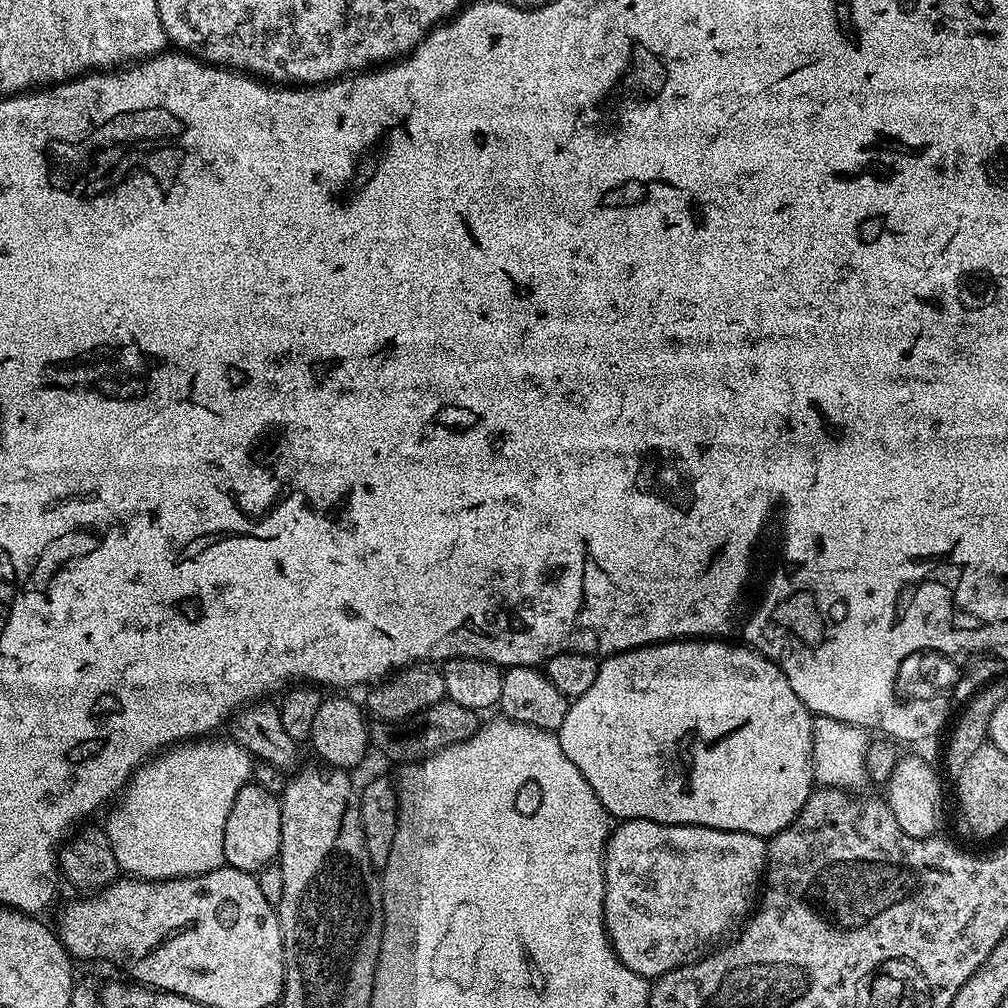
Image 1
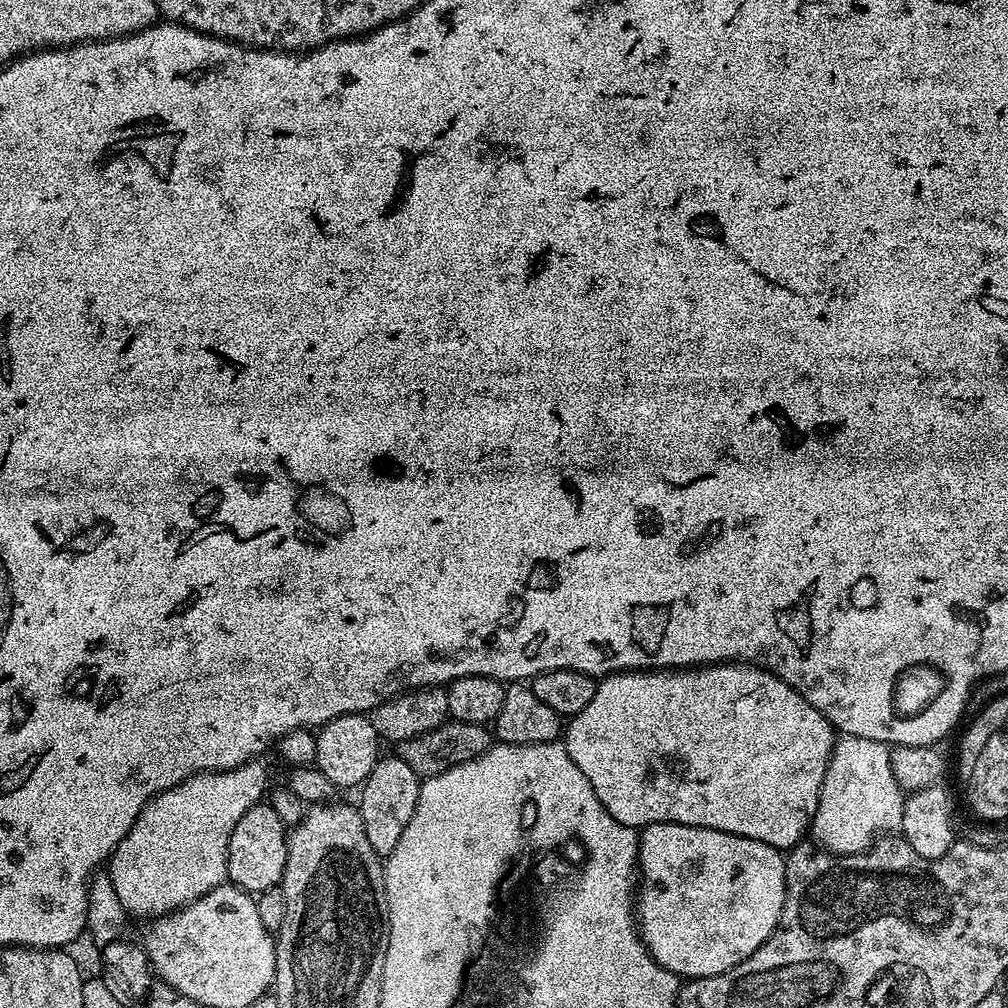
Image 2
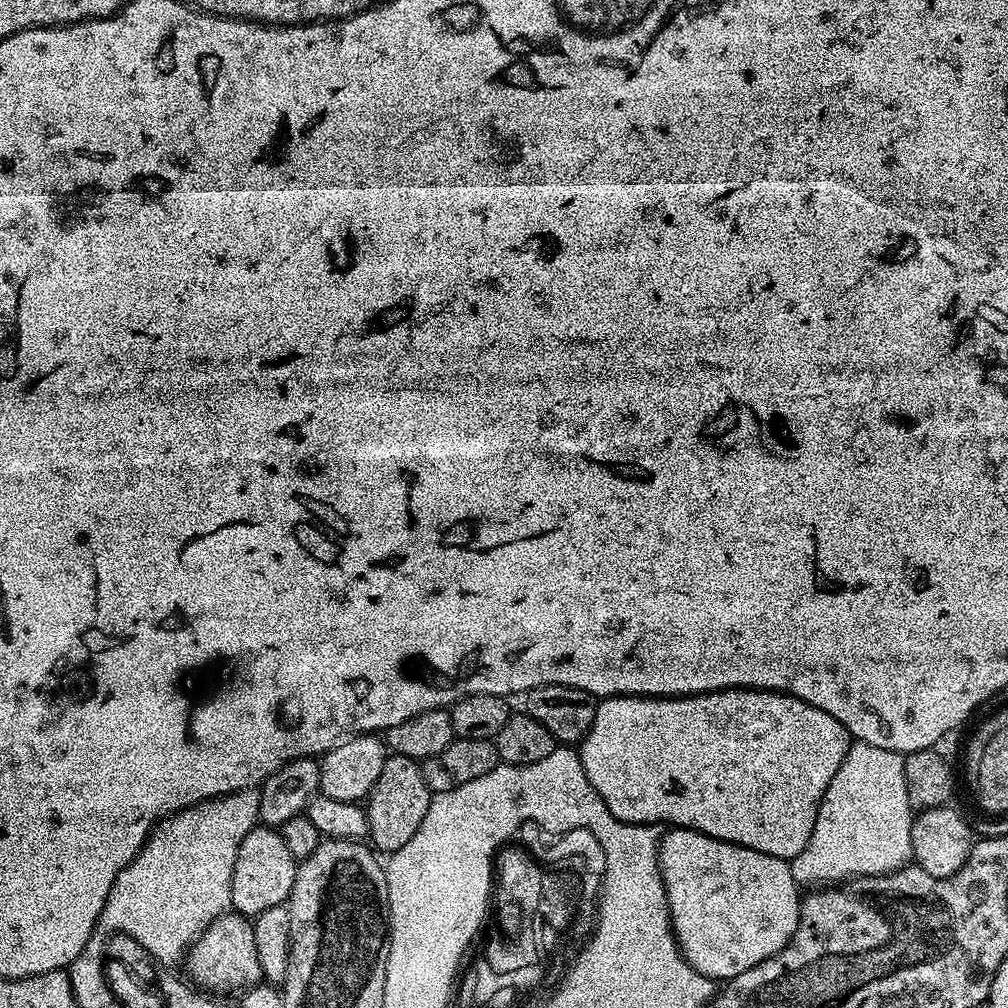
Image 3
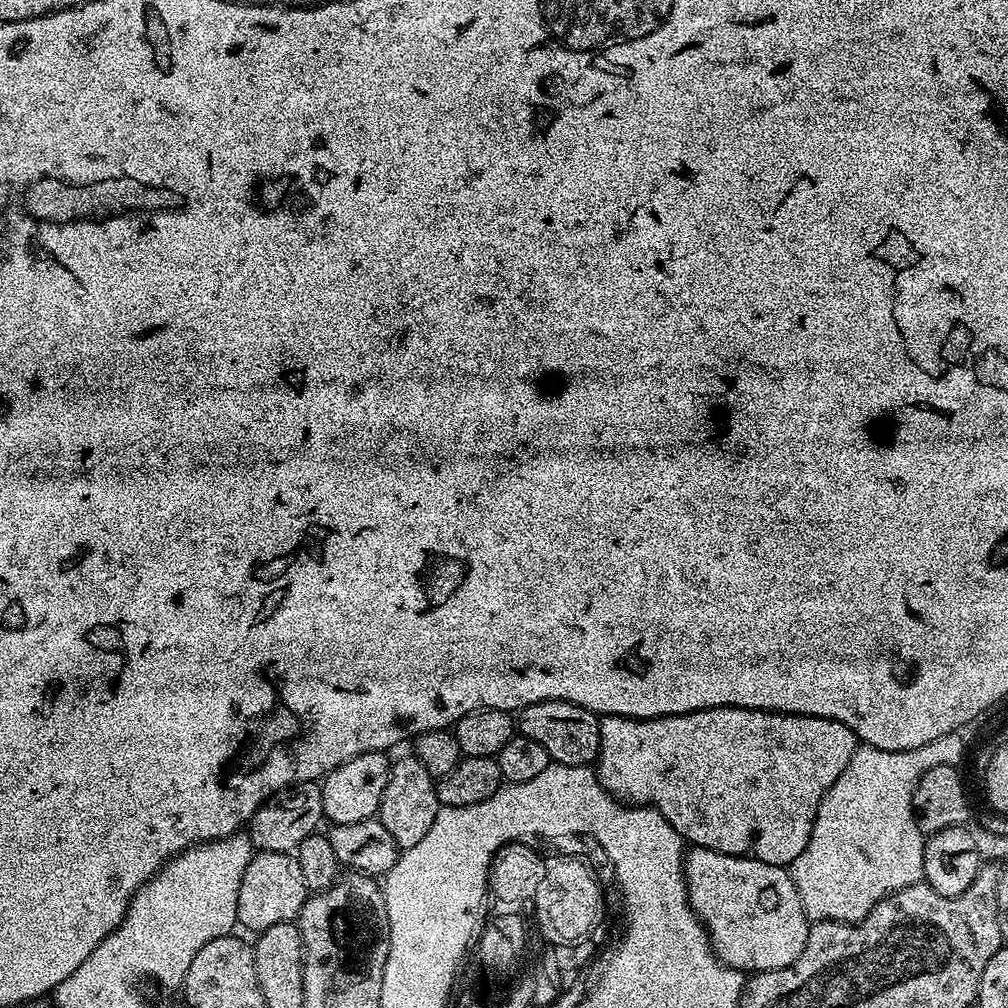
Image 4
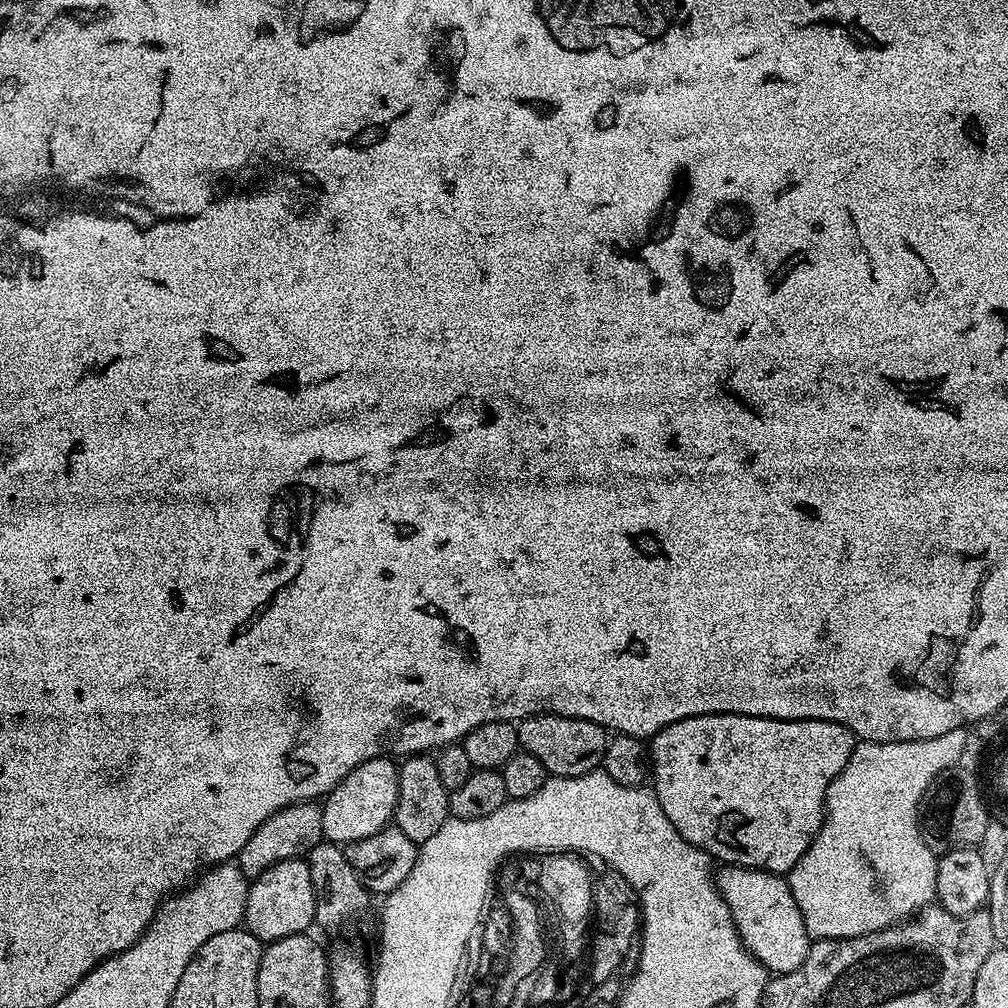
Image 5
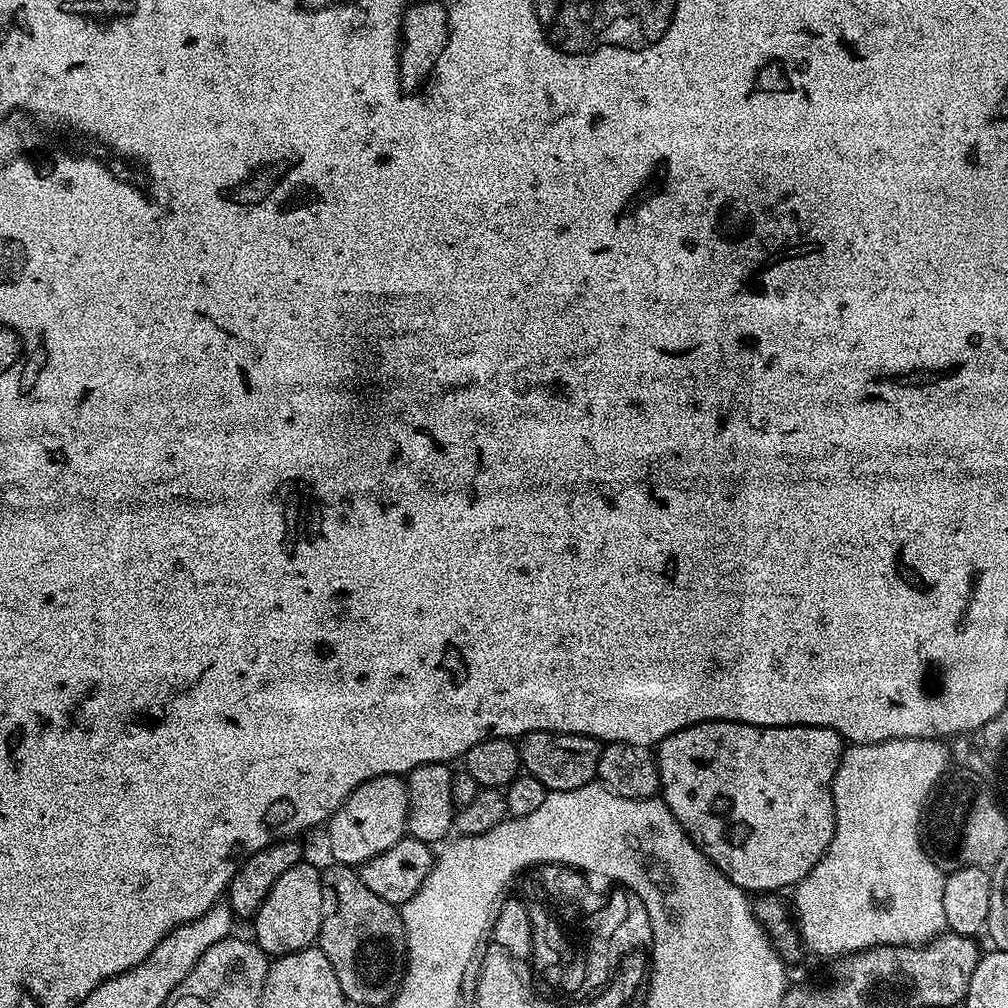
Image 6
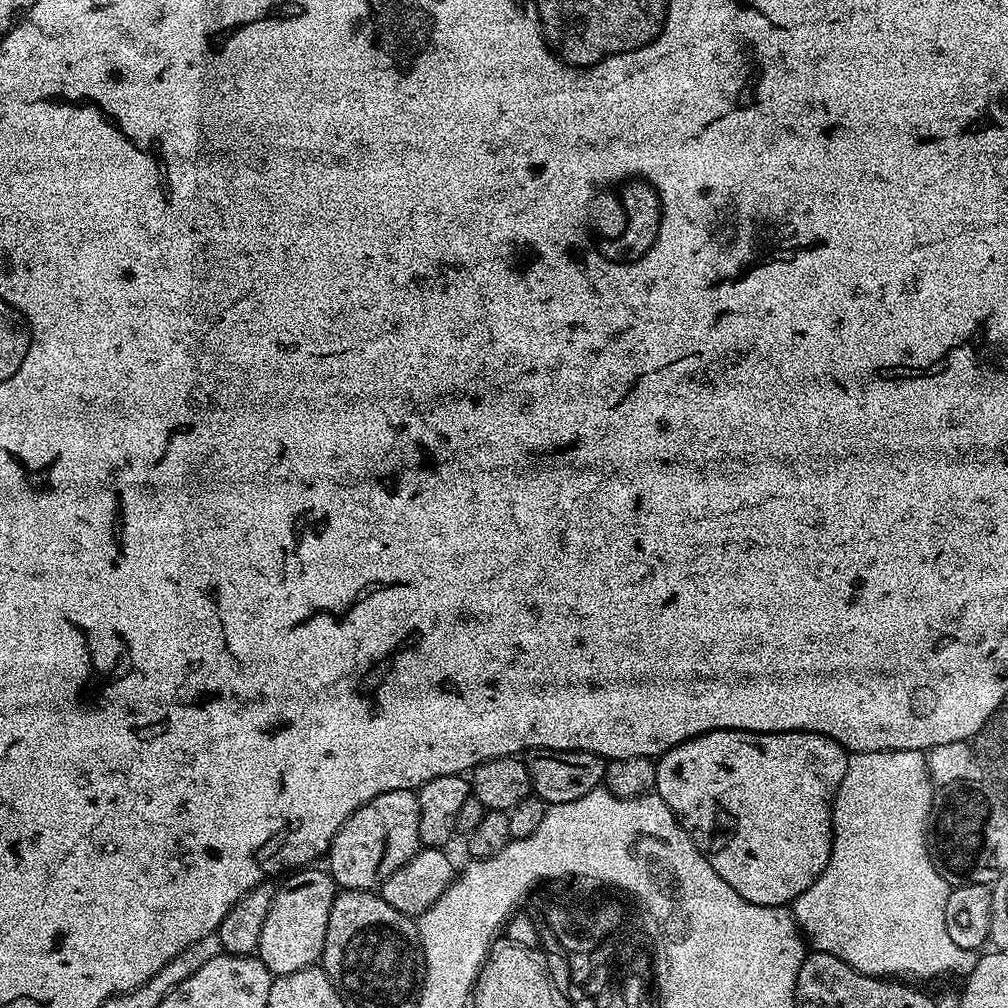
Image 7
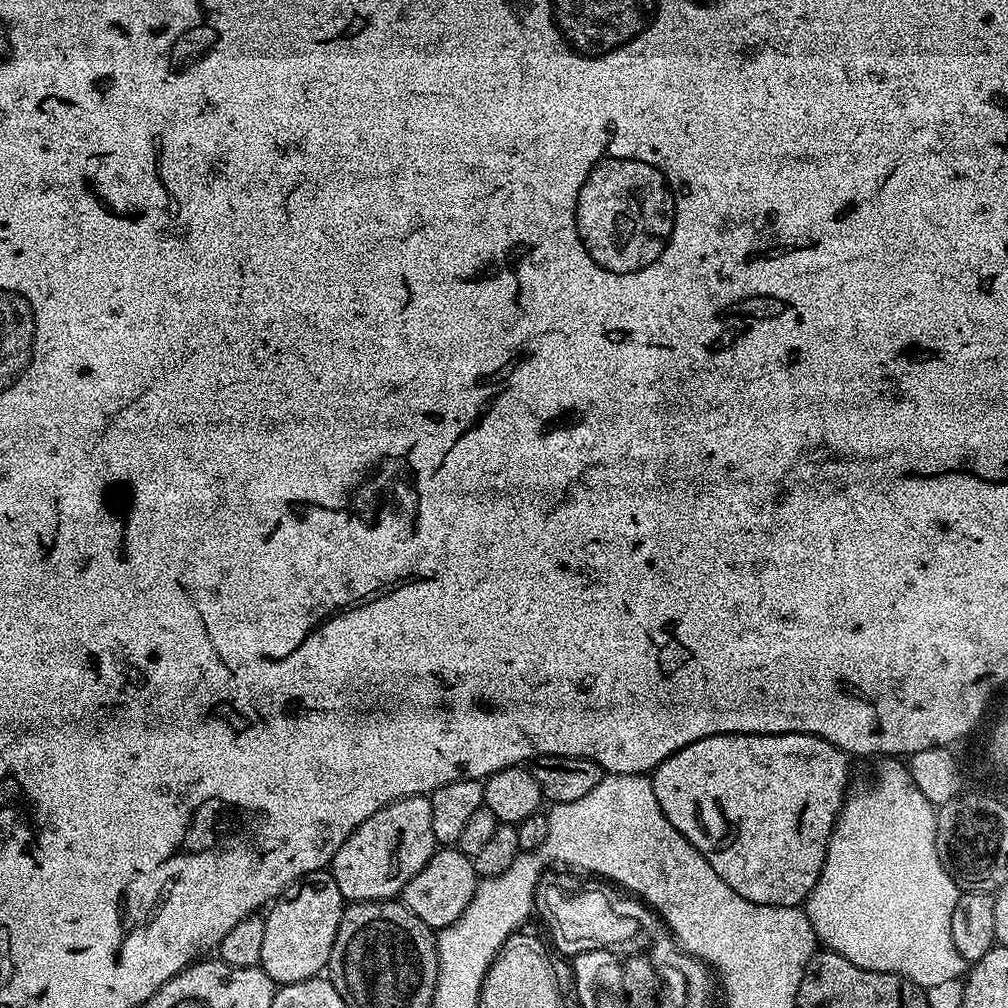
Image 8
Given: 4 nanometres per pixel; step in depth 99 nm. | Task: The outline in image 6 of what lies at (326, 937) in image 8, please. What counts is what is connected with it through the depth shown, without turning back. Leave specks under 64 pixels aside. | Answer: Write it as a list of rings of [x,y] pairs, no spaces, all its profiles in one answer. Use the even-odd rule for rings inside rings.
[[[301,862],[290,866],[266,894],[266,902],[256,912],[254,939],[269,958],[294,954],[303,948],[313,947],[320,939],[322,926],[322,879],[321,869]]]

